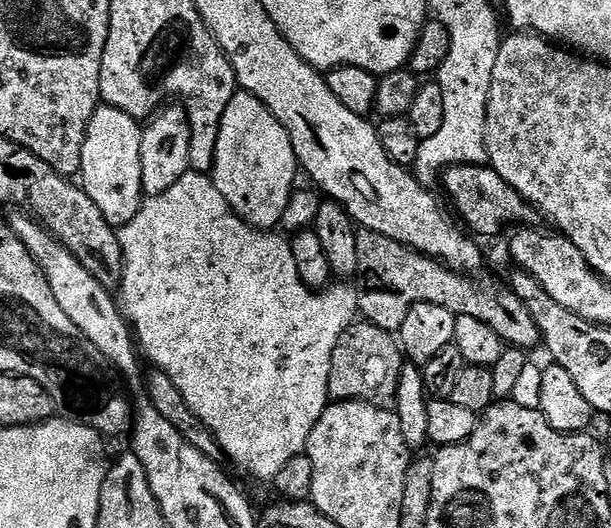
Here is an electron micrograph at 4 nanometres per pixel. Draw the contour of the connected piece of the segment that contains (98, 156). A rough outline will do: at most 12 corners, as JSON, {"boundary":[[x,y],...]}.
{"boundary":[[100,105],[80,186],[121,229],[140,213],[142,127]]}

